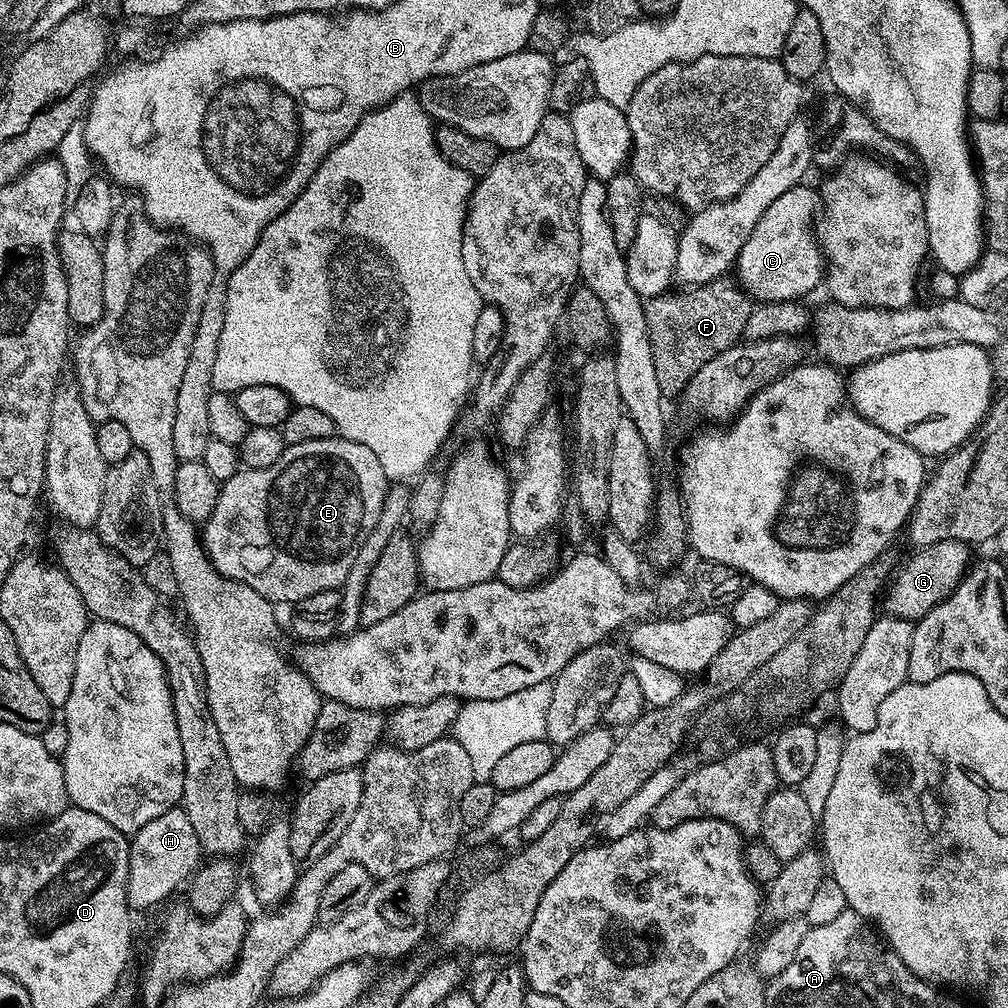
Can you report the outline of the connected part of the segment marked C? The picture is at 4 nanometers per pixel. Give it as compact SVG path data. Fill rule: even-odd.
M801 182L782 198L770 202L766 214L758 218L754 234L746 238L746 246L736 256L734 276L741 288L756 302L800 300L816 287L821 287L826 276L826 261L820 243L814 235L814 221L818 216L818 192Z

